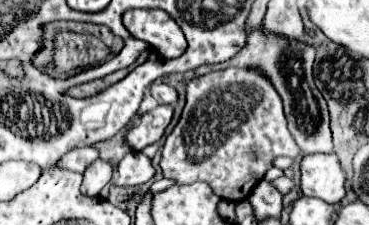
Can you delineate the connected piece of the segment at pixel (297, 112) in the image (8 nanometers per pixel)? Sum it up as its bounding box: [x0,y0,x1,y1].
[196,24,332,154]

